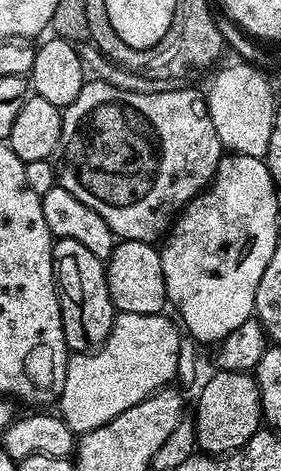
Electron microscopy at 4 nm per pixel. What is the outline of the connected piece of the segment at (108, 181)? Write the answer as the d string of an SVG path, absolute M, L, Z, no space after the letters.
M84 83L81 93L77 93L77 101L63 111L57 183L69 189L77 201L101 213L105 225L109 225L120 240L155 243L158 235L168 234L179 212L215 178L215 170L224 154L225 148L217 137L217 129L213 129L206 96L201 91L183 87L180 91L131 93L105 83Z

